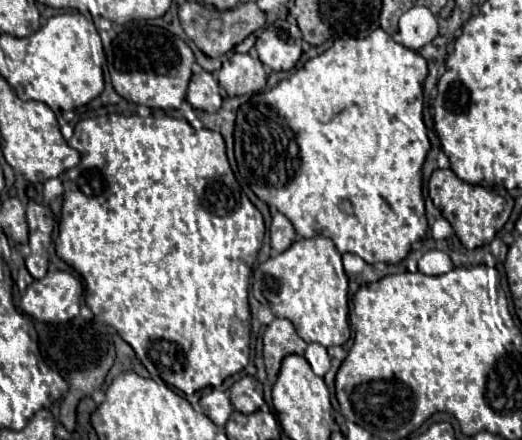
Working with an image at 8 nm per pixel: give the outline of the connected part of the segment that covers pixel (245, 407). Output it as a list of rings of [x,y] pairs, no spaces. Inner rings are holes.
[[[242,377],[230,387],[230,401],[244,415],[256,413],[265,404],[262,384],[256,377]]]

